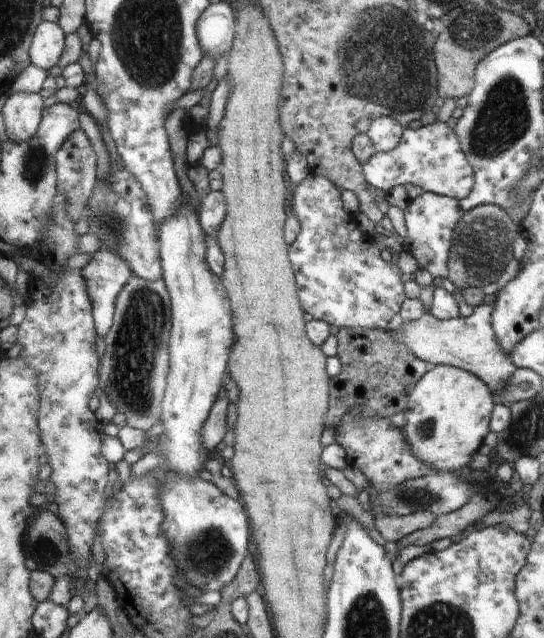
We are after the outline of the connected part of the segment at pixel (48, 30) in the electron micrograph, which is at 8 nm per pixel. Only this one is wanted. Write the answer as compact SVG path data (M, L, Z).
M44 20L31 48L31 58L34 65L46 71L60 65L67 48L67 34L58 22Z

